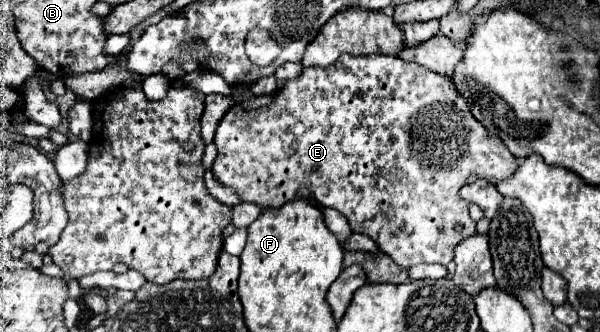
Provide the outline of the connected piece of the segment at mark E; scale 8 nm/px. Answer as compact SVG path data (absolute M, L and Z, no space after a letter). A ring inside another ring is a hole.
M342 56L332 68L304 68L302 74L294 80L288 80L282 90L268 96L252 96L232 106L232 110L226 112L226 116L218 124L214 144L218 148L218 156L214 160L212 174L222 186L232 188L242 202L254 202L260 208L280 208L288 200L296 198L298 192L298 196L314 200L320 206L338 210L342 216L346 216L354 232L370 236L378 244L380 252L388 254L402 268L410 268L416 264L442 264L442 266L450 264L456 244L476 234L476 224L468 214L468 204L464 204L464 200L458 198L458 190L464 186L466 178L480 176L494 184L500 180L508 180L518 170L518 158L504 146L504 142L496 134L490 134L474 118L468 100L456 90L450 78L436 76L436 72L422 68L420 64L404 62L398 56L364 56L364 58ZM456 224L462 224L464 230L456 232L454 230Z

